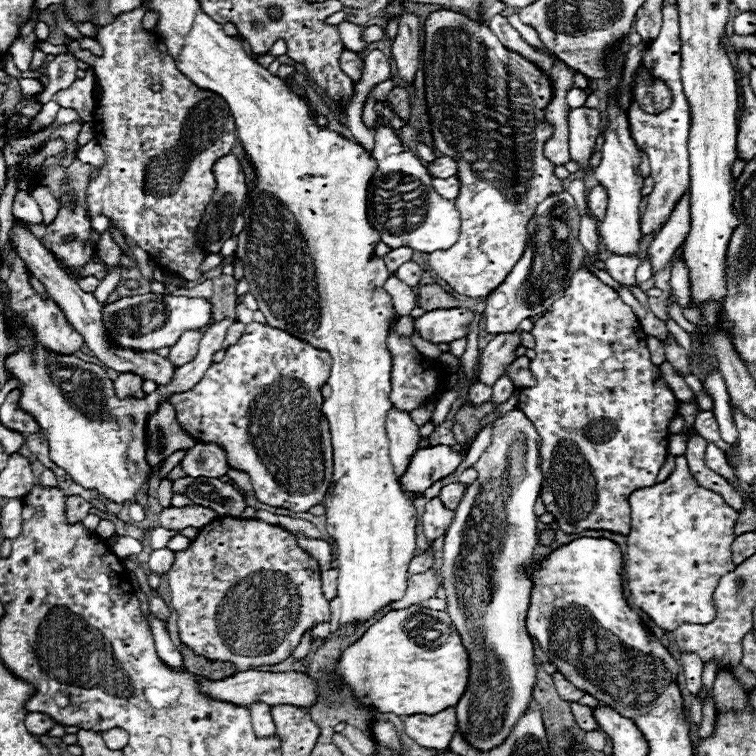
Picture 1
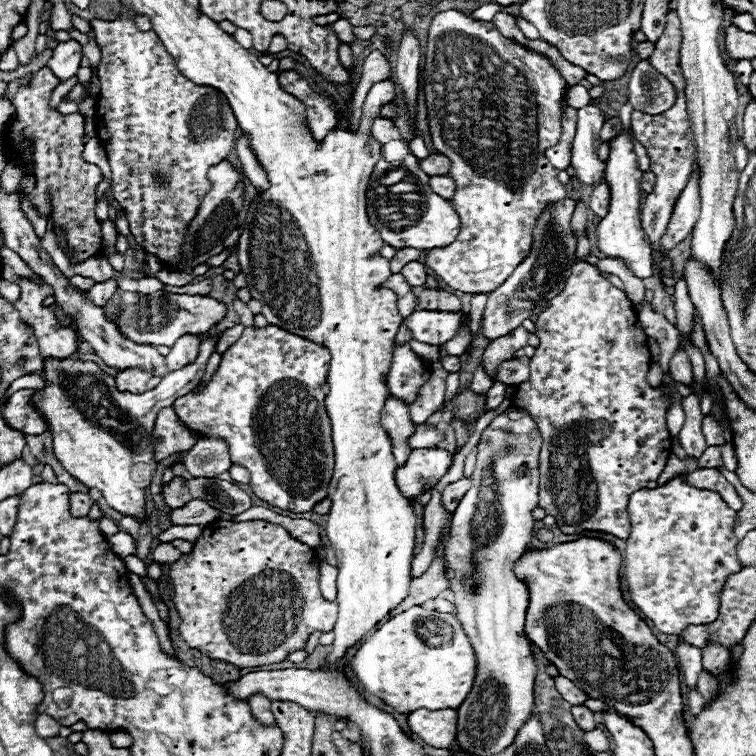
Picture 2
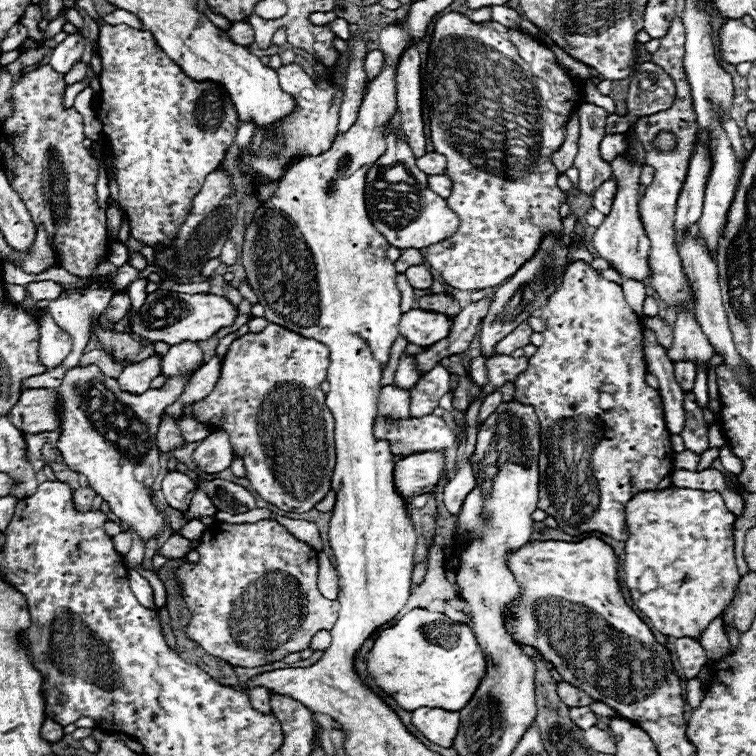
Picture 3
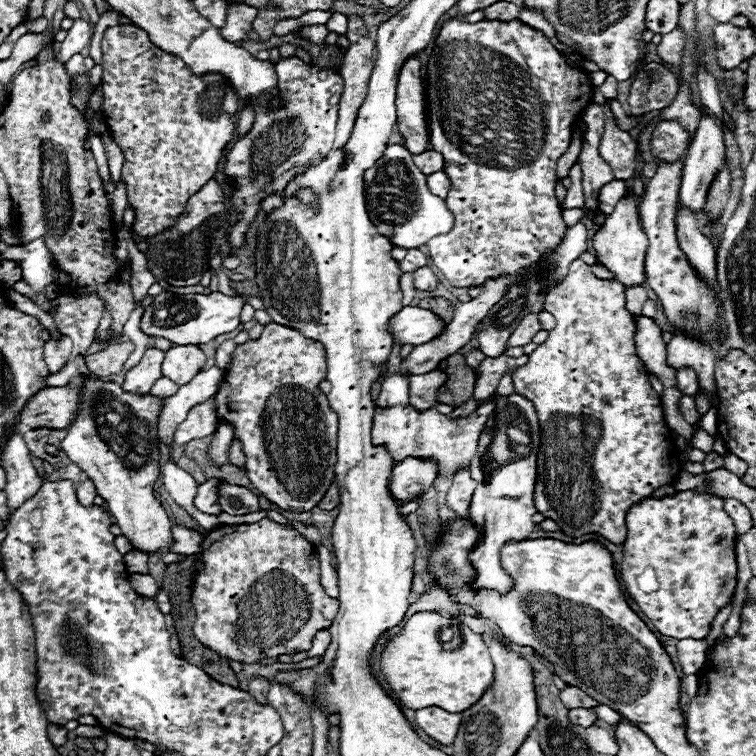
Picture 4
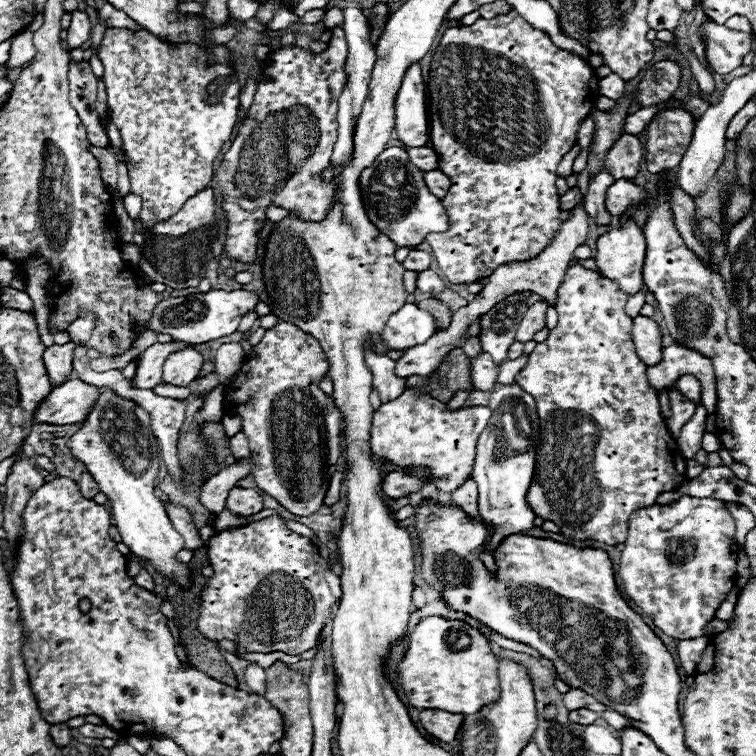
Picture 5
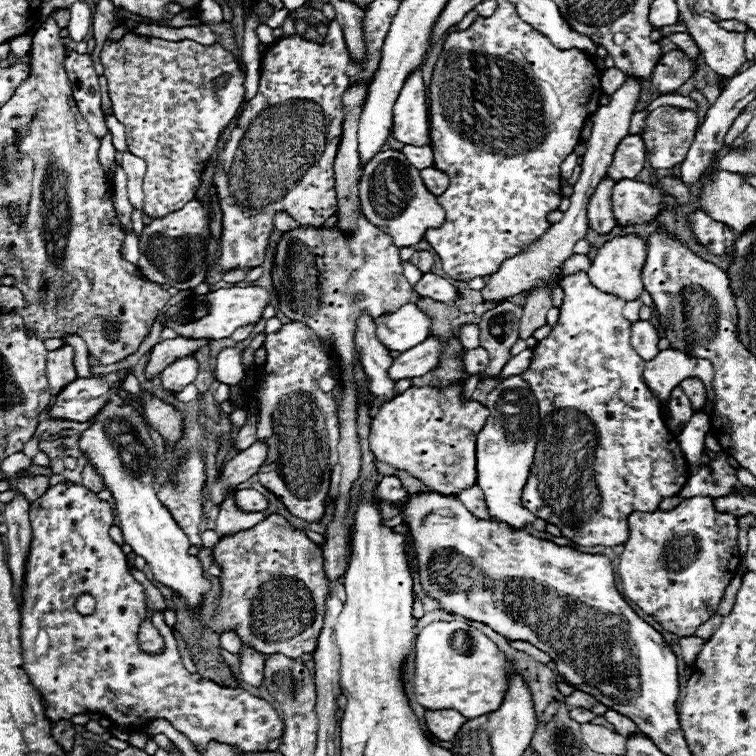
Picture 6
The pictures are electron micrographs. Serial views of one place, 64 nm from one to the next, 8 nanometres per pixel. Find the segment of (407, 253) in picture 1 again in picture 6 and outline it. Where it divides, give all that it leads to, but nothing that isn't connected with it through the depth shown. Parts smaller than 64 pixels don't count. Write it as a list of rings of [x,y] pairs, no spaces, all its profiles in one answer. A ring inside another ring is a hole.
[[[416,250],[410,258],[410,262],[420,270],[420,272],[430,272],[432,264],[434,264],[434,254],[428,250]]]

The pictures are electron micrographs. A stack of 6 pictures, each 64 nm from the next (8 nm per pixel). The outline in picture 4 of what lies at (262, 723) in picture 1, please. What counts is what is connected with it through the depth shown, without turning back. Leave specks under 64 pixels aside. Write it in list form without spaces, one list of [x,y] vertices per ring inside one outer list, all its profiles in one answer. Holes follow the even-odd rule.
[[[252,678],[250,684],[248,684],[248,692],[250,696],[258,702],[258,704],[268,704],[266,696],[268,696],[268,690],[270,690],[270,684],[266,682],[266,678]]]

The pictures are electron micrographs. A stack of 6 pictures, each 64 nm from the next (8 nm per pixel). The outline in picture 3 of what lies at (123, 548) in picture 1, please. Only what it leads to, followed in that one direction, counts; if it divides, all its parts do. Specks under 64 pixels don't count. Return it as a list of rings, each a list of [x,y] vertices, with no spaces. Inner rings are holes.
[[[120,532],[120,534],[116,534],[116,536],[112,538],[112,542],[114,542],[114,550],[116,550],[120,556],[126,556],[128,550],[130,550],[132,538],[130,538],[128,532]]]

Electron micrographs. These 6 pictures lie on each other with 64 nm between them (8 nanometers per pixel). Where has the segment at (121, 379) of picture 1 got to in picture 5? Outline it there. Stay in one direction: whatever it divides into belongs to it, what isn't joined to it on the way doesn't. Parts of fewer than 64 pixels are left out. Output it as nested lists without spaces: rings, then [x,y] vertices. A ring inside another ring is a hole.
[[[170,342],[170,344],[154,344],[154,346],[146,348],[140,362],[138,362],[136,376],[132,380],[132,388],[148,388],[148,390],[152,390],[162,380],[164,360],[168,358],[170,352],[180,350],[180,348],[188,348],[188,344]]]

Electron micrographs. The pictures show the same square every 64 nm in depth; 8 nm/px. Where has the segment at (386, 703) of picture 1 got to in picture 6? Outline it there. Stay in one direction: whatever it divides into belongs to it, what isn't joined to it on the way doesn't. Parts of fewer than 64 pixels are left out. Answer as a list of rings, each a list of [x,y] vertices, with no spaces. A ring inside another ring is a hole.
[[[432,622],[416,636],[414,670],[406,680],[406,692],[428,710],[456,710],[476,718],[502,704],[508,668],[506,656],[480,630],[464,622]]]

